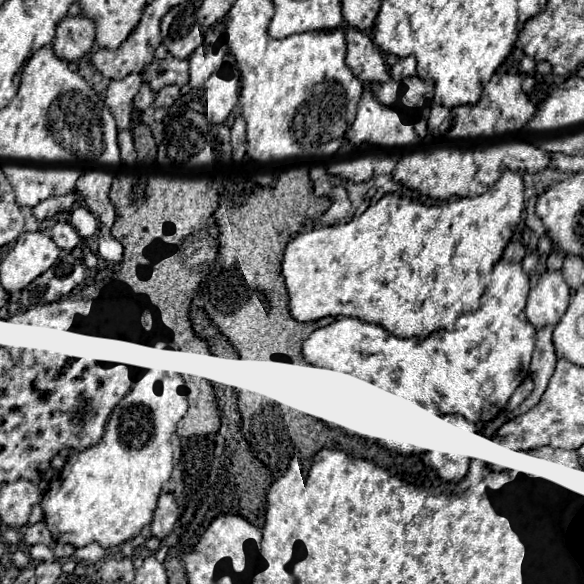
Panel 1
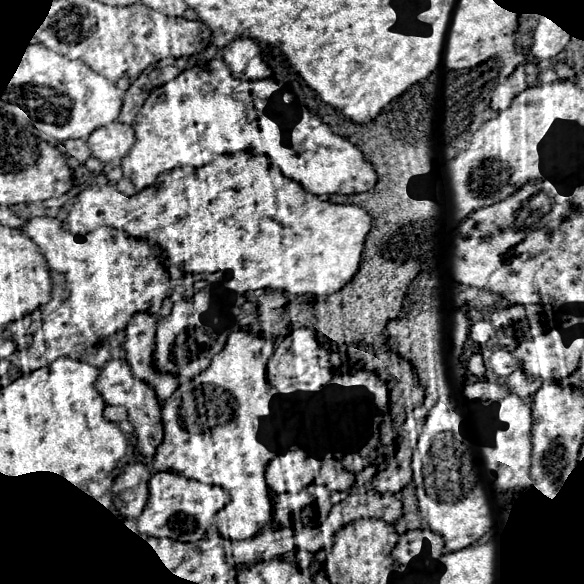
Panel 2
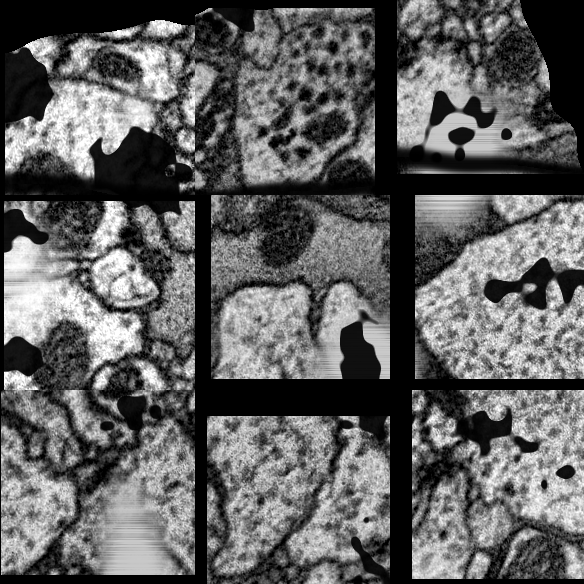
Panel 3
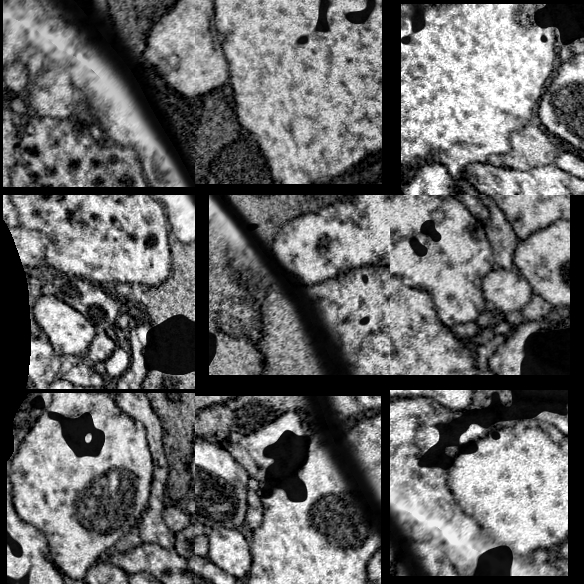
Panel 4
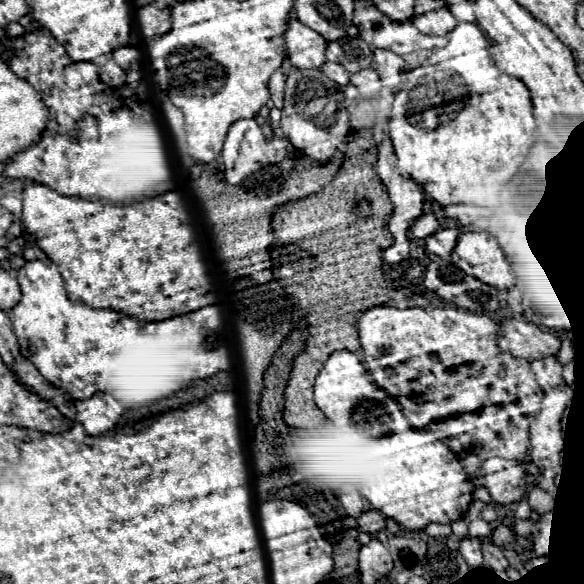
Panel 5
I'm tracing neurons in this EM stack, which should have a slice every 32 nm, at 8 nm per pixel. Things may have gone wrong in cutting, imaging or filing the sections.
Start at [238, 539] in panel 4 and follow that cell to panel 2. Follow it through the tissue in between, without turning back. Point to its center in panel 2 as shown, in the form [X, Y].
[292, 470]

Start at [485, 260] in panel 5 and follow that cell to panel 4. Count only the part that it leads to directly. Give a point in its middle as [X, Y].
[70, 333]

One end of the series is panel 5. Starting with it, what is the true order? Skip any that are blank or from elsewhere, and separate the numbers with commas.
5, 4, 1, 3, 2

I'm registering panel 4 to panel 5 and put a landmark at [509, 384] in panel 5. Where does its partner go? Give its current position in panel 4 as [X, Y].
[41, 203]

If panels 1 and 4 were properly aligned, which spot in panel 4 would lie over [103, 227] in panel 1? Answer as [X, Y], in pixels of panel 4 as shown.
[134, 357]

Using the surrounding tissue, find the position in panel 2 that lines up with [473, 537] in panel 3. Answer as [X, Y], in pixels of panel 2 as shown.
[150, 6]

